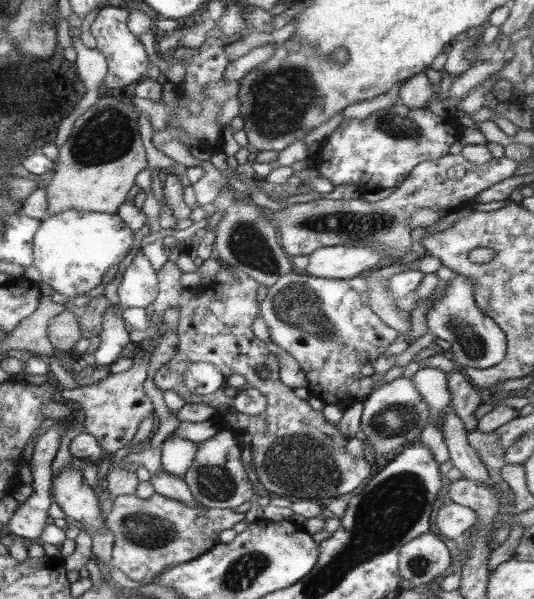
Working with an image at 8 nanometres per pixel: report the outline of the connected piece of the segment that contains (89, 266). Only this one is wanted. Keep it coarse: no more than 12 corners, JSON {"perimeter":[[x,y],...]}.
{"perimeter":[[65,210],[39,223],[33,266],[73,299],[133,245],[117,213]]}

